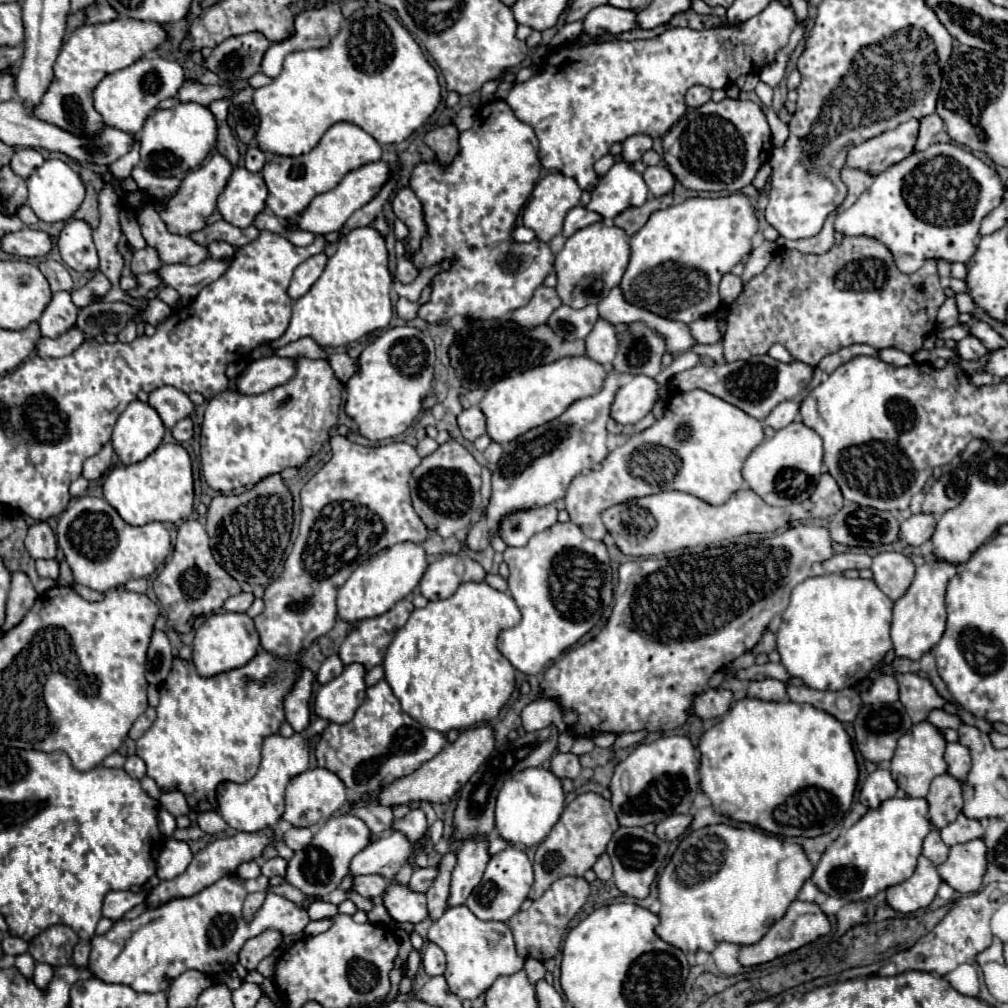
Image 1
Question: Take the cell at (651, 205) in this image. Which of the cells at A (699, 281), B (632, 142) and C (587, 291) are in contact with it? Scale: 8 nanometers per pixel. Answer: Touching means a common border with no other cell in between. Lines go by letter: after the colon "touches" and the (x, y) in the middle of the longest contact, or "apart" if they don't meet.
A: touches (645, 223)
B: apart
C: touches (621, 228)

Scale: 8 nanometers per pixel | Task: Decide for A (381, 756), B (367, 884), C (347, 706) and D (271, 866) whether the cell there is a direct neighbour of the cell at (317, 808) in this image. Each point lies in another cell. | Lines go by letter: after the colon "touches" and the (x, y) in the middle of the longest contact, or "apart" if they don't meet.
A: touches (338, 778)
B: apart
C: apart
D: apart

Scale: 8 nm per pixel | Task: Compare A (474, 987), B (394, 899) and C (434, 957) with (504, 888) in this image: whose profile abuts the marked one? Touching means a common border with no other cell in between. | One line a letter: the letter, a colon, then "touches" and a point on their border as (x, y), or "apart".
A: touches (480, 918)
B: apart
C: apart

